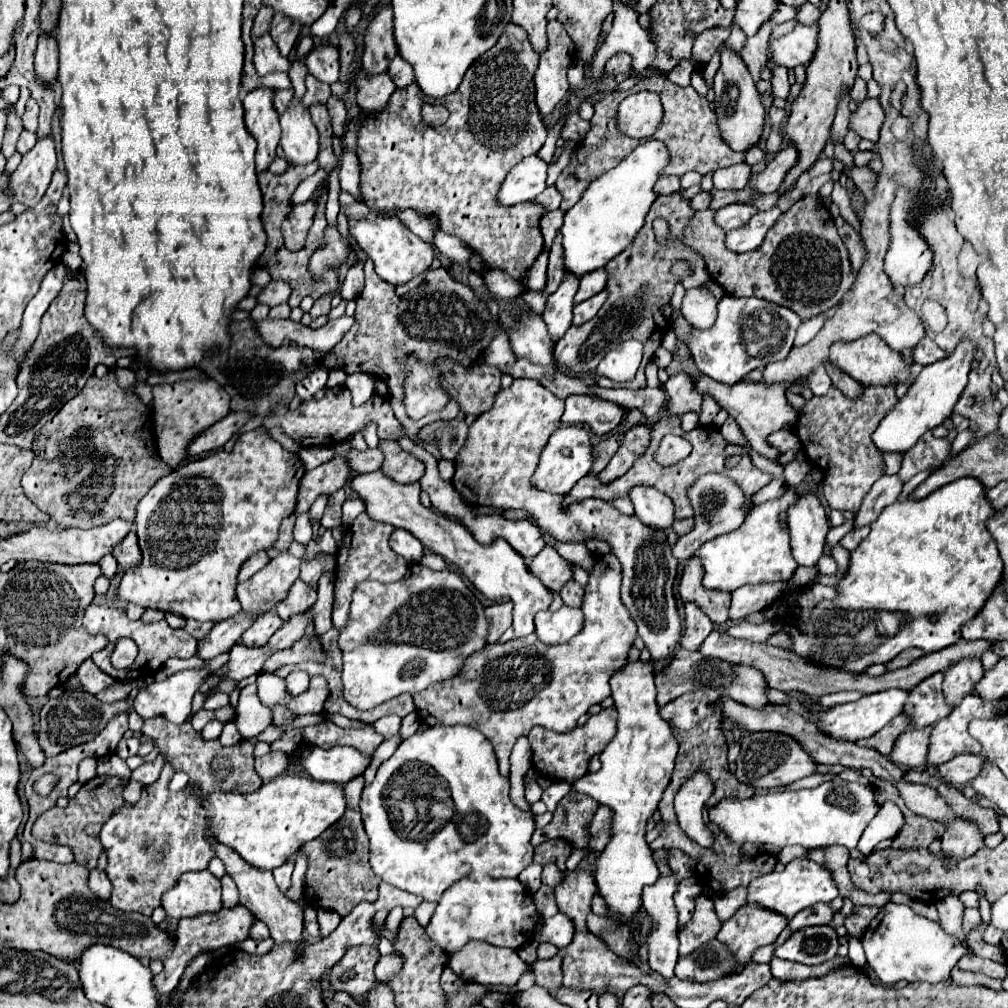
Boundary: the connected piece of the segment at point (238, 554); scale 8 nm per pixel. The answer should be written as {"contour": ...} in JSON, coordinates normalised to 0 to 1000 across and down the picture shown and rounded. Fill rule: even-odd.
{"contour":[[[255,425],[251,429],[243,429],[235,435],[233,442],[229,448],[223,448],[223,446],[215,446],[203,454],[197,454],[197,456],[189,456],[178,464],[174,464],[168,472],[162,472],[144,492],[142,496],[138,498],[136,502],[136,512],[134,512],[134,530],[136,530],[136,536],[138,536],[138,544],[140,544],[140,558],[128,565],[124,565],[122,569],[122,575],[120,575],[120,581],[116,585],[116,591],[114,595],[116,597],[124,597],[124,599],[138,599],[142,603],[154,603],[154,605],[162,605],[162,607],[172,607],[172,609],[180,609],[184,613],[191,613],[195,617],[221,617],[229,611],[235,611],[239,605],[239,599],[235,595],[235,589],[233,589],[233,581],[235,581],[235,569],[241,562],[243,556],[247,556],[253,548],[257,546],[265,546],[269,540],[273,540],[273,532],[277,530],[277,520],[281,514],[285,514],[287,510],[291,510],[293,506],[293,494],[295,494],[295,484],[297,484],[297,476],[301,474],[303,470],[303,464],[301,464],[301,458],[297,456],[295,450],[283,446],[277,438],[273,438],[271,435],[267,435],[263,431],[261,425]],[[201,500],[219,500],[219,510],[211,510],[211,504],[209,504],[209,514],[207,514],[207,502],[205,502],[205,508],[203,508],[203,514],[201,514],[201,508],[199,508],[199,502]]]}

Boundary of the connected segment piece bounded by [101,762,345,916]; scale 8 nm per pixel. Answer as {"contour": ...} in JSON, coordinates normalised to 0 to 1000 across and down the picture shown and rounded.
{"contour":[[[164,756],[158,774],[142,782],[138,796],[122,800],[100,821],[100,835],[108,847],[104,865],[112,877],[108,895],[122,905],[150,909],[160,899],[162,885],[172,881],[182,865],[203,863],[213,849],[205,829],[231,841],[251,861],[273,863],[342,806],[336,778],[320,778],[299,768],[275,770],[249,788],[213,786],[209,790],[201,790],[193,776],[170,788],[166,776],[172,768],[172,761]]]}

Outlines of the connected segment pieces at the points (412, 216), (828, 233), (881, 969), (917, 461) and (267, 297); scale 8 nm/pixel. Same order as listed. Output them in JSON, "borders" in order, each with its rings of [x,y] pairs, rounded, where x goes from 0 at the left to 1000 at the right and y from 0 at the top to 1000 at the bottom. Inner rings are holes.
{"borders":[[[[400,208],[400,210],[380,210],[378,214],[394,214],[412,234],[416,234],[420,240],[430,240],[432,230],[436,228],[436,220],[428,212],[418,212],[412,208]]],[[[797,194],[791,198],[775,212],[771,222],[759,234],[755,246],[739,252],[721,250],[717,244],[719,230],[709,222],[709,212],[710,209],[703,207],[690,210],[680,227],[678,242],[697,254],[705,278],[717,284],[723,294],[757,296],[785,306],[801,317],[832,302],[848,280],[840,246],[836,244],[826,216],[813,194]]],[[[878,897],[868,913],[858,923],[856,940],[860,948],[860,956],[868,962],[872,972],[880,978],[898,972],[898,974],[932,974],[941,970],[945,958],[963,945],[955,935],[939,925],[930,915],[920,913],[918,909],[908,907],[902,899],[896,897]]],[[[918,429],[912,438],[896,450],[896,462],[892,466],[892,474],[900,478],[910,468],[936,460],[941,454],[943,440],[938,435],[926,435],[924,429]]],[[[271,278],[267,280],[255,294],[255,300],[257,302],[265,302],[265,304],[275,304],[275,302],[281,302],[287,298],[287,292],[289,292],[289,284],[285,280],[277,280],[277,278]]]]}

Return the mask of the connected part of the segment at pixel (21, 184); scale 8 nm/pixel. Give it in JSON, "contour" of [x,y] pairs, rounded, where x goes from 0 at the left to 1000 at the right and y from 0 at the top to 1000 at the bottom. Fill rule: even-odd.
{"contour":[[[47,135],[35,143],[31,151],[27,151],[21,157],[21,163],[11,173],[9,187],[17,200],[23,200],[25,204],[35,204],[57,167],[57,155],[55,155],[55,143],[53,137]]]}

